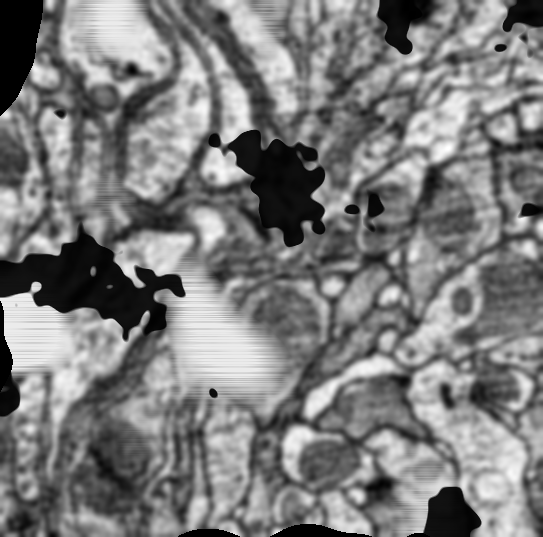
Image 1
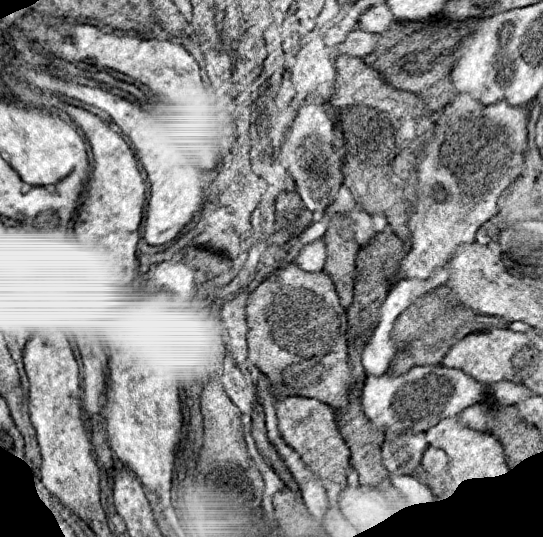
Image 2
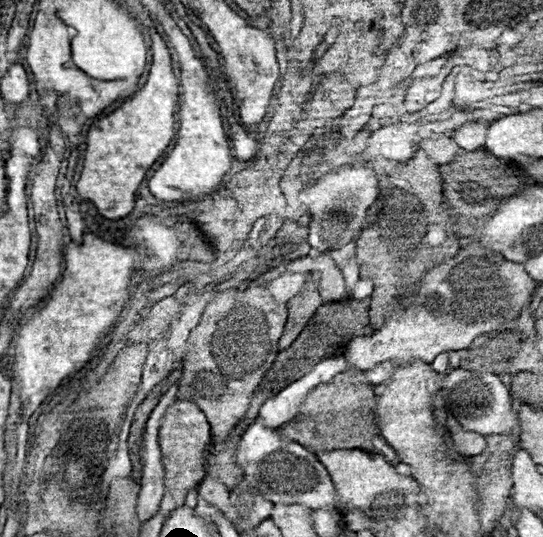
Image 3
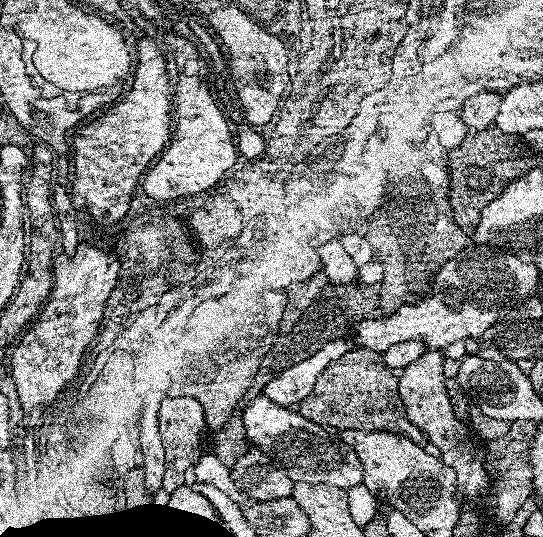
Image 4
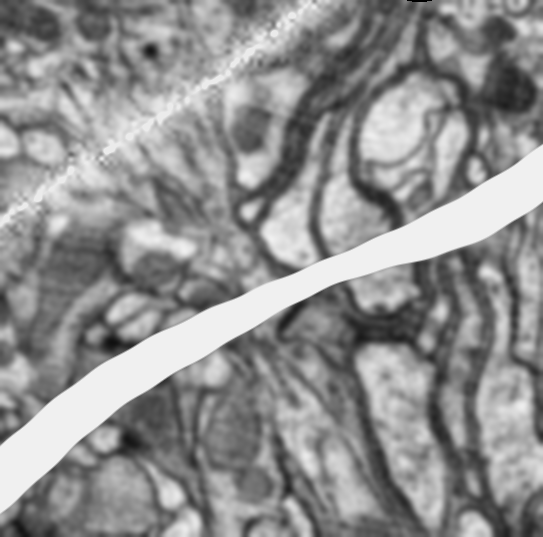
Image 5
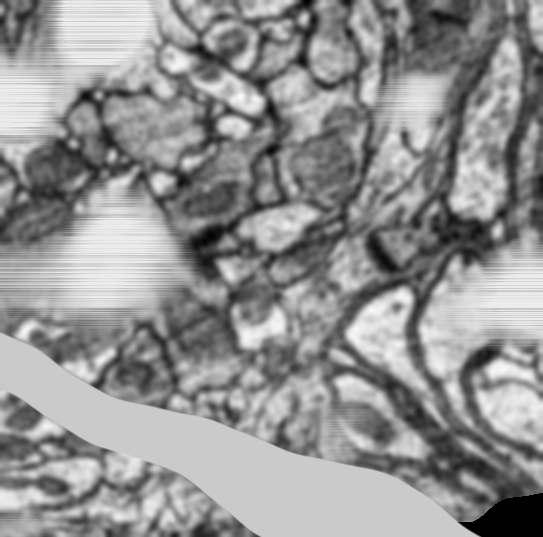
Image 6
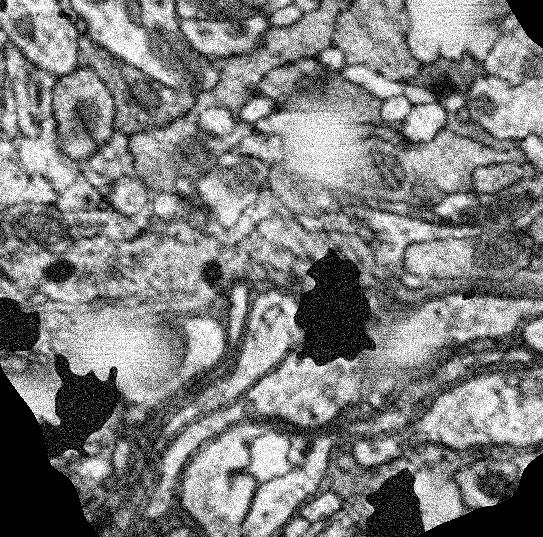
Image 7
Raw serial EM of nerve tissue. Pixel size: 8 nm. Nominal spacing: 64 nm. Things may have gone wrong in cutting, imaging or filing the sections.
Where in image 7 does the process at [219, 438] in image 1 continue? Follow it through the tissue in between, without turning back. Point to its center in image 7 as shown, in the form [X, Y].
[489, 179]

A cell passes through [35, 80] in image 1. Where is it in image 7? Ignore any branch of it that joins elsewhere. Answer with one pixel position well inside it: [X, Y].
[318, 509]

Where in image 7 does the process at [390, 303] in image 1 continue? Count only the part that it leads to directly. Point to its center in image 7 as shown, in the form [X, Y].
[267, 146]

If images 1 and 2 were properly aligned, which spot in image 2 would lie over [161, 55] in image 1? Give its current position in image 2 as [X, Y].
[68, 141]

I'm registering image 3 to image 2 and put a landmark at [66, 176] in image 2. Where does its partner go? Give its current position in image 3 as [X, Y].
[110, 78]

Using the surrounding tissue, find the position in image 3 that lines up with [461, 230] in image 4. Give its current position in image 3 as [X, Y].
[452, 241]

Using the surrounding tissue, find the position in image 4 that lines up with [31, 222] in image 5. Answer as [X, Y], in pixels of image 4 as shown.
[453, 177]

